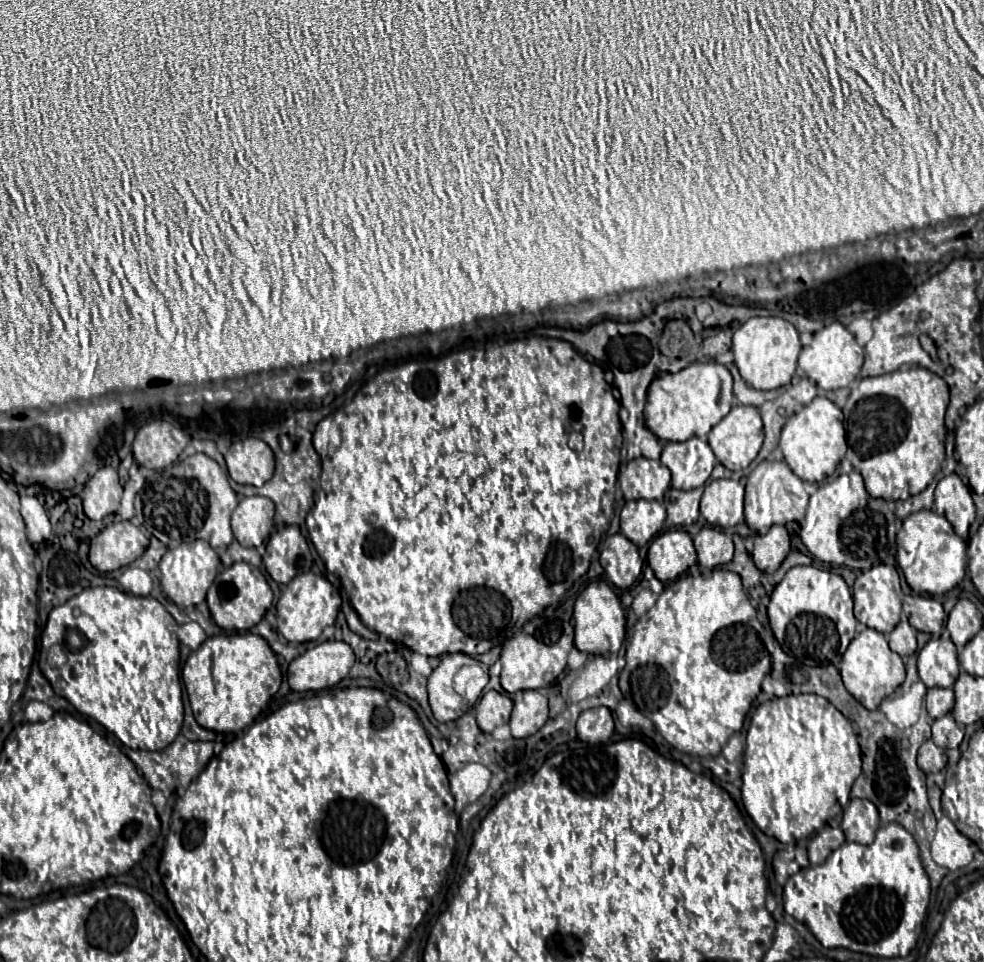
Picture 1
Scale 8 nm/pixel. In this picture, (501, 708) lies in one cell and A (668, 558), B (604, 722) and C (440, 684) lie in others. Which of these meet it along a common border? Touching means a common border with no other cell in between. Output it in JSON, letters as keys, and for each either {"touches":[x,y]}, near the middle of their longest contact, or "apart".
{"A":"apart","B":"apart","C":{"touches":[479,699]}}

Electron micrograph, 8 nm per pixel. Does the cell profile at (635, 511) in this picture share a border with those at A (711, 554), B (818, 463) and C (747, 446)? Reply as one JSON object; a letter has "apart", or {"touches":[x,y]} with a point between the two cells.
{"A":"apart","B":"apart","C":"apart"}

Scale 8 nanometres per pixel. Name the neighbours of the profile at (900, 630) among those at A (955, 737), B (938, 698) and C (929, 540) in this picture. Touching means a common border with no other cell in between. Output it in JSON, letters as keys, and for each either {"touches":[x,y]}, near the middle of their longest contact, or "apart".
{"A":"apart","B":"apart","C":"apart"}

